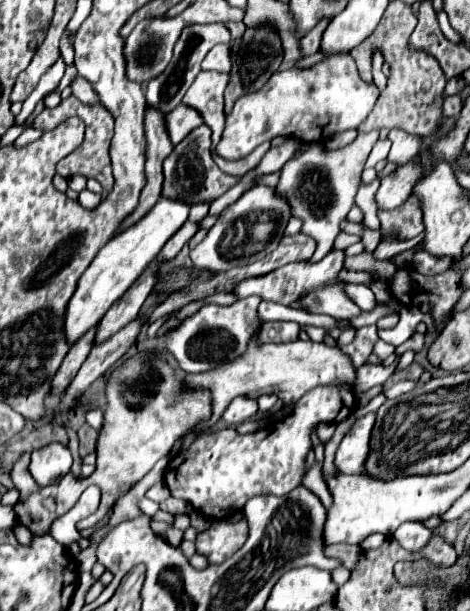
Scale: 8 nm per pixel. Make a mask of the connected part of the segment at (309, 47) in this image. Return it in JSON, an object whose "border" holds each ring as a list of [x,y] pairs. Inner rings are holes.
{"border":[[[324,17],[310,33],[306,33],[306,37],[300,39],[300,47],[302,47],[304,55],[312,55],[320,49],[320,39],[322,39],[322,33],[328,27],[328,23],[330,23],[330,17]]]}

